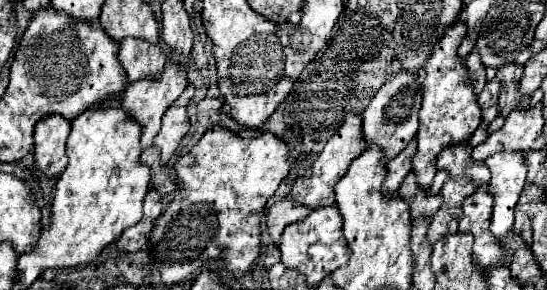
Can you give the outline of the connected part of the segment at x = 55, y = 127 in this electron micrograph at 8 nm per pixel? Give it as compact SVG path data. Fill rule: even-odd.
M57 115L45 117L45 121L35 125L35 161L49 177L61 175L67 165L65 141L69 131L71 123Z

